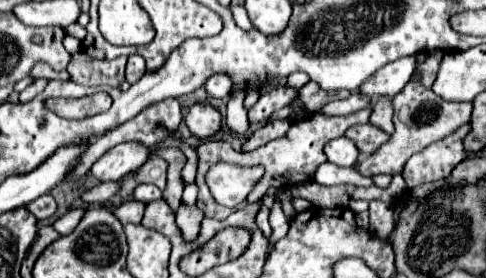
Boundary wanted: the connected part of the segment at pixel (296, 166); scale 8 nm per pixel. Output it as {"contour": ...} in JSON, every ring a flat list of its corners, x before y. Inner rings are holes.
{"contour":[[364,109,364,111,358,111,358,113,352,113,352,115,346,115,346,117,324,117,324,115,312,115,312,117,306,117,304,121,298,121,298,123,292,123,292,127,288,129,288,133,280,139,274,139,262,147,258,147,256,151,250,151,250,153,238,153,230,147,228,141,224,139,214,139,214,141,208,141,204,145,198,147,198,157,200,157,200,165,198,165,198,175,196,175,196,185,200,187,198,191,198,201,196,205,204,211,206,217,214,217,214,219,226,219,228,215,232,215,234,211,242,209,244,205,248,203,254,203,258,199,262,199,270,185,276,183,281,186,284,183,284,187,292,187,292,185,298,185,298,183,304,183,304,181,310,181,314,177,314,171,320,163,327,161,326,155,324,155,324,145,336,137,342,137,346,133,346,129,350,125,356,125,356,123,368,123,368,117,370,117,370,109],[212,163,236,163,240,167,256,167,256,165,264,165,265,174,252,189,252,193,236,207,236,209,230,209,230,207,222,207,220,203,216,203,216,199,212,197,208,185,206,185,206,173,208,169,212,167]]}

